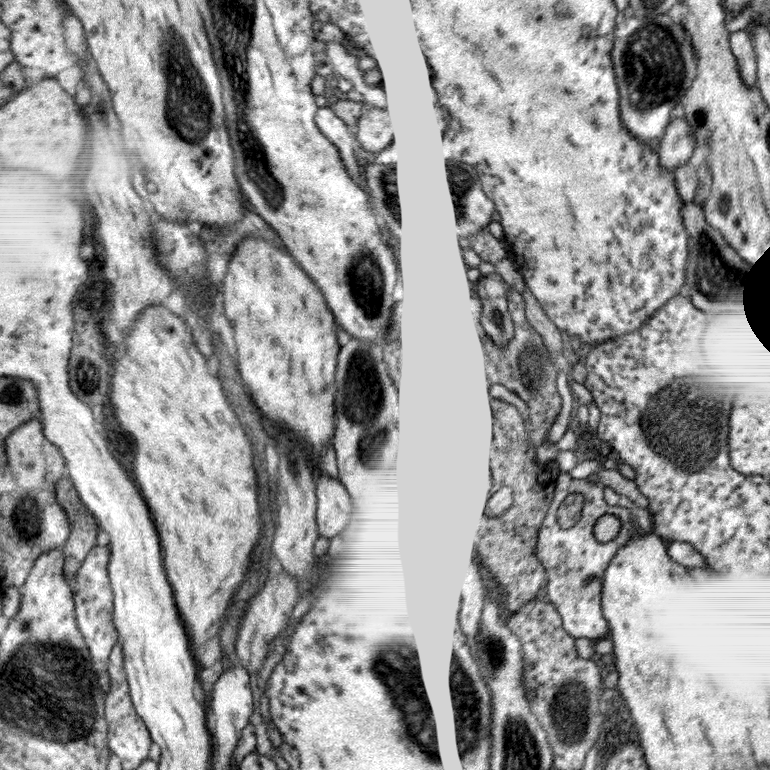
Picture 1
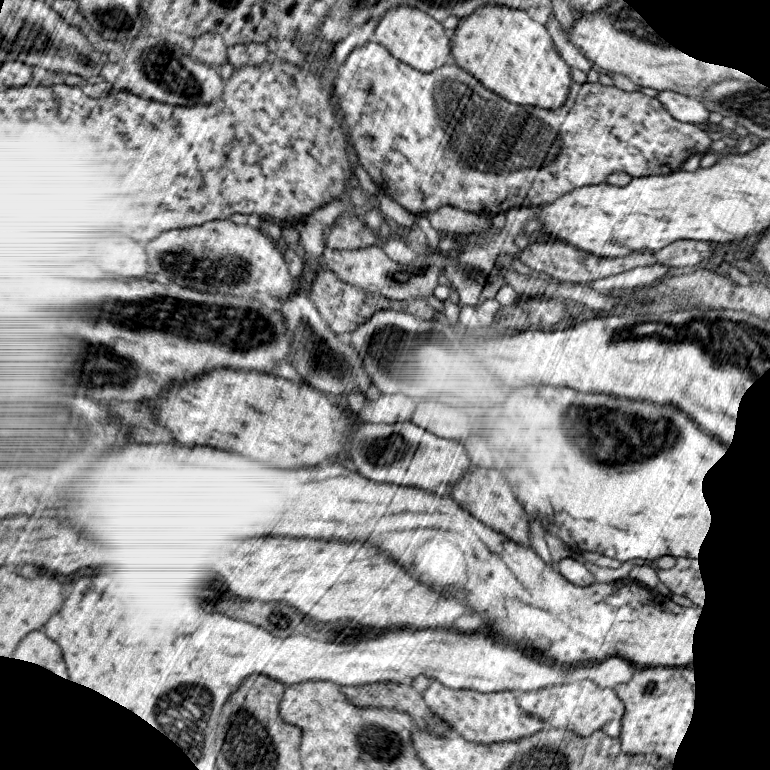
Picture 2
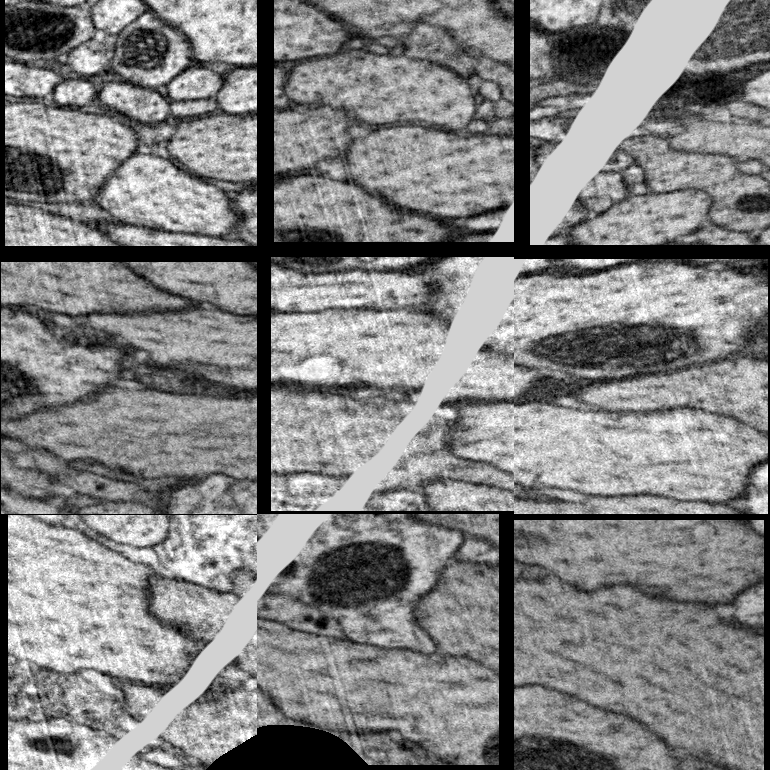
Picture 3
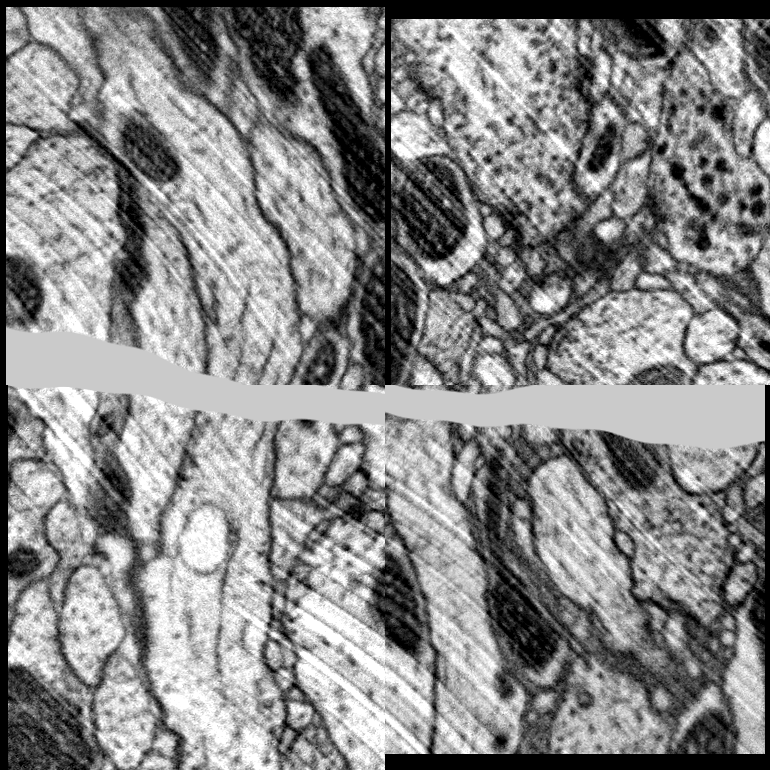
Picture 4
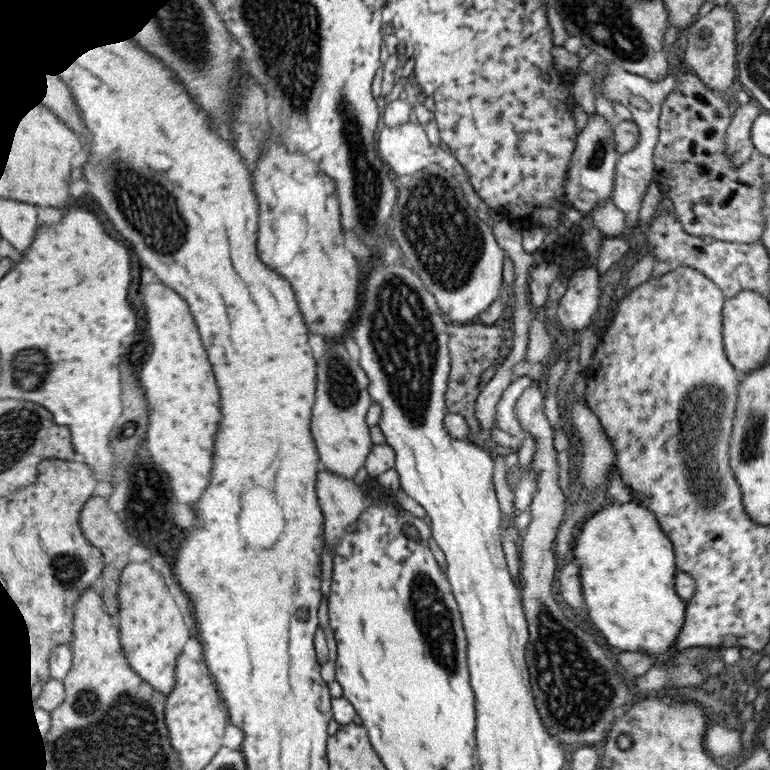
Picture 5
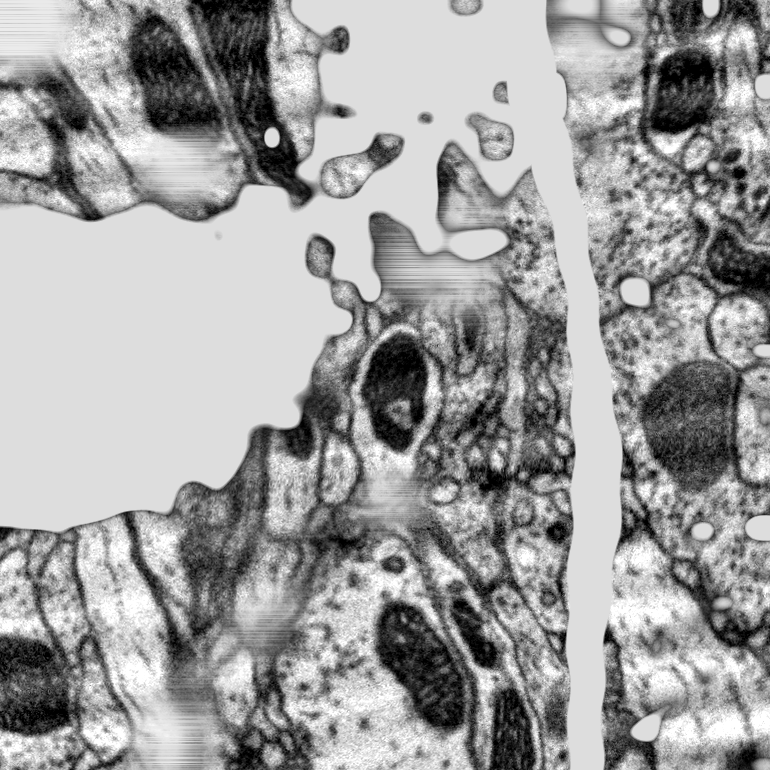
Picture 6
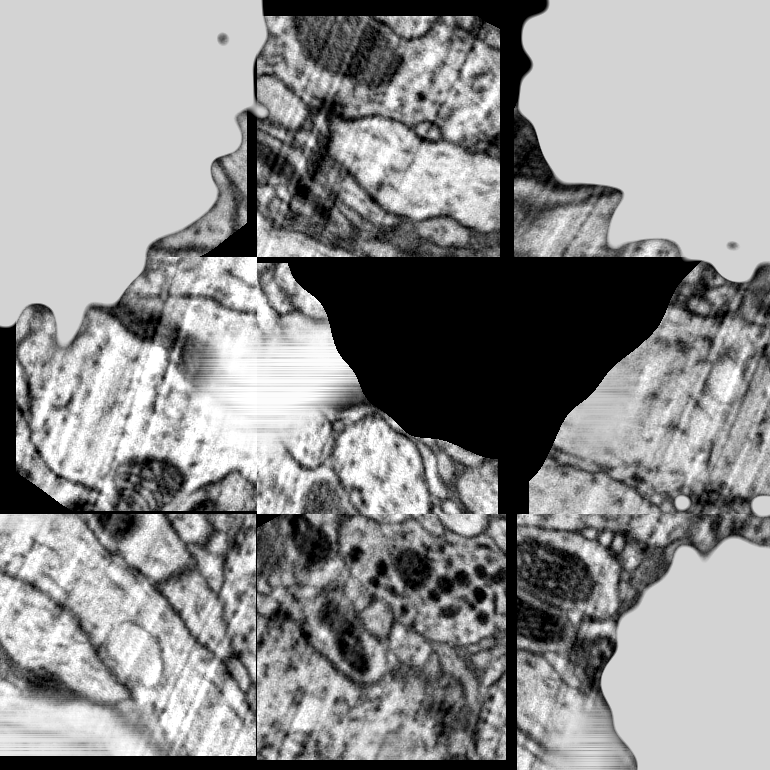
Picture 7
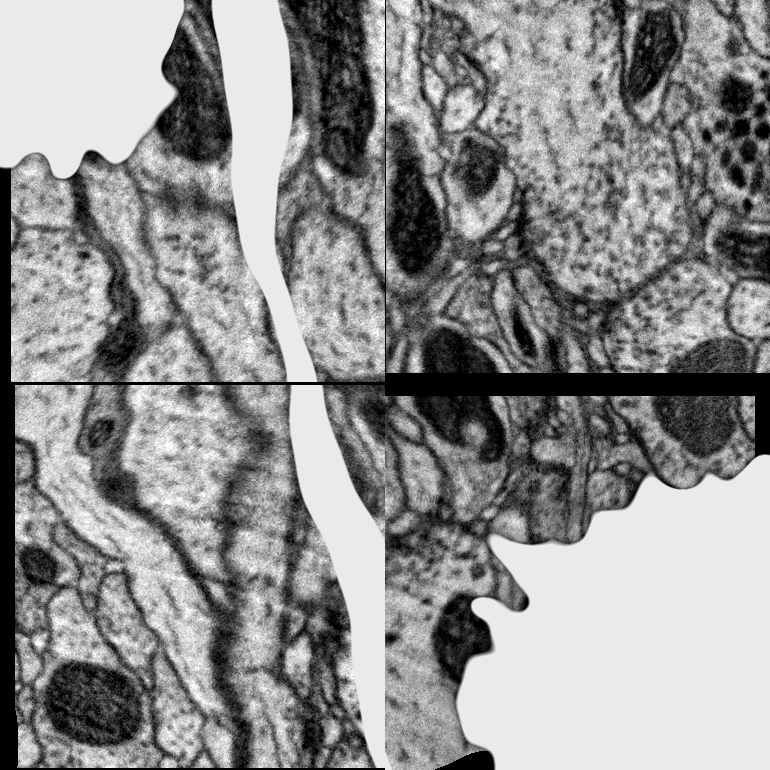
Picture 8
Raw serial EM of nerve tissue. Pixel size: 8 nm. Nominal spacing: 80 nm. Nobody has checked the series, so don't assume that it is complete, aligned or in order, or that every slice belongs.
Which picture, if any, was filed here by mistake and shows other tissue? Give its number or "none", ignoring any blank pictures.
3

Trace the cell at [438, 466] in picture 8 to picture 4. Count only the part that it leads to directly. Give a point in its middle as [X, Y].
[349, 459]

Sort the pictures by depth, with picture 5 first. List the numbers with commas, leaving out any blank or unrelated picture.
5, 4, 7, 2, 8, 6, 1

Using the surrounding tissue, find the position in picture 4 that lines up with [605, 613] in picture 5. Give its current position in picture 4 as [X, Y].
[551, 557]

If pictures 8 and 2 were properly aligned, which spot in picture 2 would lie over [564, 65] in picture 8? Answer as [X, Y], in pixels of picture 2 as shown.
[121, 154]

